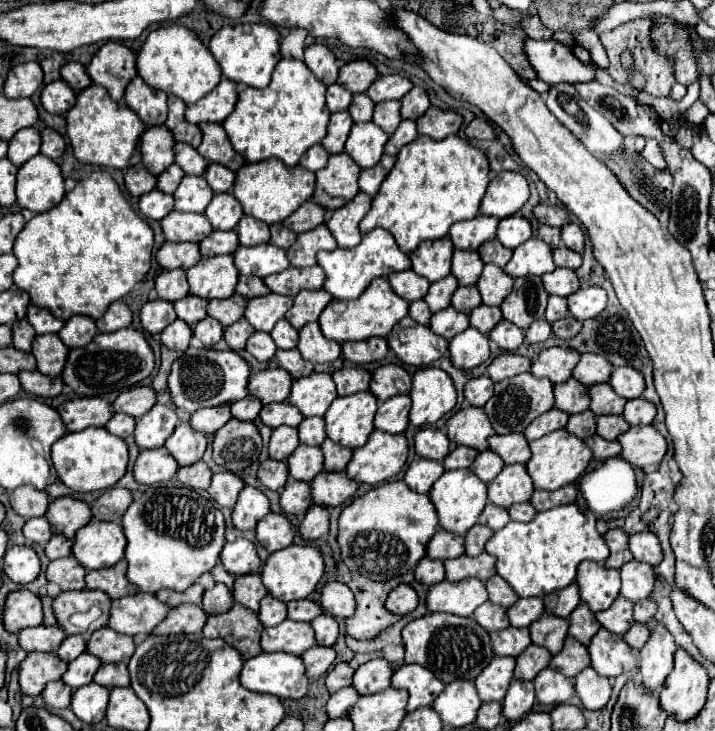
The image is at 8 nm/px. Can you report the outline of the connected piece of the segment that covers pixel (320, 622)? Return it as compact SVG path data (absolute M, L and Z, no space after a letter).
M321 614L311 622L315 636L317 636L317 644L319 646L333 646L337 636L339 636L339 624L333 616L329 614Z

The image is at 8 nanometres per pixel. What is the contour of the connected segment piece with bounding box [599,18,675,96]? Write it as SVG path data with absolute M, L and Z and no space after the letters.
M639 18L639 20L629 20L625 24L621 24L619 28L613 28L611 32L603 32L603 36L599 36L607 56L609 56L609 76L615 80L615 82L621 82L621 84L629 84L629 78L627 78L627 70L621 66L621 52L623 50L629 50L633 54L633 60L635 60L635 70L645 74L647 78L647 84L645 84L645 92L653 94L653 96L669 96L669 90L675 82L673 78L673 60L665 58L665 56L659 56L653 46L651 46L651 40L649 40L649 30L651 30L651 20L647 18Z

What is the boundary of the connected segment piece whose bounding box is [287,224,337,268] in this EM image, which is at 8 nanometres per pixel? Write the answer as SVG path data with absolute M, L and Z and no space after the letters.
M321 224L309 232L299 234L297 242L287 250L287 256L291 260L291 266L297 268L305 268L305 266L315 266L315 254L319 250L335 250L335 238L331 236L331 230L327 228L327 224Z

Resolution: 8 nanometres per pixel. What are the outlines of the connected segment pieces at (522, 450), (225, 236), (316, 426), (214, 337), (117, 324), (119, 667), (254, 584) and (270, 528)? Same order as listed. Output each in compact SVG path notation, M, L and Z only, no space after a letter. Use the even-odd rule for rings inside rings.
M523 434L491 436L489 446L505 460L505 464L525 464L531 458L529 442L525 440Z
M213 230L203 242L201 242L201 254L203 256L217 256L217 254L233 254L239 248L239 236L235 230L223 232Z
M305 418L299 424L299 440L303 444L321 446L325 438L327 438L327 432L325 432L325 420L323 418ZM305 440L313 440L313 442L305 442Z
M207 316L193 328L193 334L203 342L203 346L213 346L223 338L223 326L219 320L213 320L211 316Z
M113 302L103 318L97 320L99 332L115 332L127 328L133 320L133 314L125 302Z
M117 662L117 664L101 664L101 668L95 674L95 682L107 688L115 688L115 686L129 686L129 672L127 672L127 664L125 662Z
M245 574L245 576L239 576L235 580L235 586L233 586L233 598L239 602L239 604L245 604L249 610L257 612L259 610L259 600L267 594L267 588L263 586L261 582L261 576L259 574Z
M267 514L257 524L257 540L267 552L275 552L293 544L295 528L285 514Z

